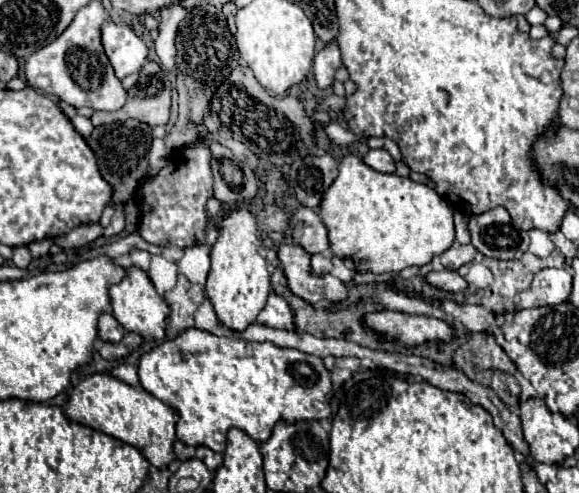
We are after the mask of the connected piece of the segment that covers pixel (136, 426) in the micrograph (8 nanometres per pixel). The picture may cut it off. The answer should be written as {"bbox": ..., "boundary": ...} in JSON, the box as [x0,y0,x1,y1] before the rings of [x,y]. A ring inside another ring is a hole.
{"bbox":[65,374,177,468],"boundary":[[[91,374],[81,378],[79,384],[69,392],[65,416],[71,422],[105,432],[125,444],[135,446],[157,468],[169,466],[169,462],[175,460],[173,442],[177,414],[147,390],[127,386],[125,382],[119,382],[109,374]]]}

